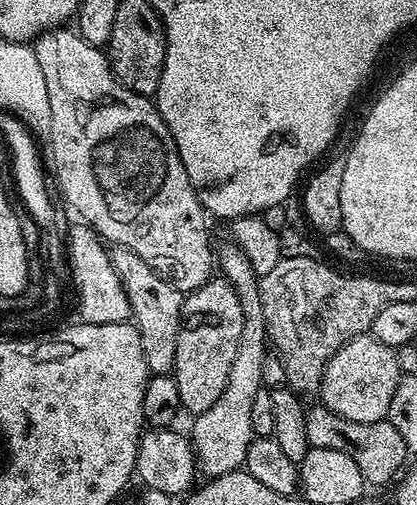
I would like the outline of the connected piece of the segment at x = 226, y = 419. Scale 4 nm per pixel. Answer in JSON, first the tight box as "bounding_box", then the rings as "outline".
{"bounding_box":[188,243,268,479],"outline":[[[227,243],[222,250],[217,250],[216,269],[234,288],[236,299],[240,299],[240,311],[244,313],[244,331],[240,331],[240,339],[236,343],[236,359],[232,359],[232,371],[228,371],[228,383],[220,399],[216,399],[216,403],[212,403],[208,411],[193,418],[194,430],[189,430],[188,433],[190,443],[194,446],[197,472],[201,476],[203,473],[203,478],[206,479],[219,477],[245,466],[246,452],[255,438],[252,431],[252,402],[255,401],[256,393],[264,387],[261,375],[264,359],[268,354],[264,307],[260,304],[258,290],[260,276],[253,270],[252,263],[240,246],[233,243]]]}

